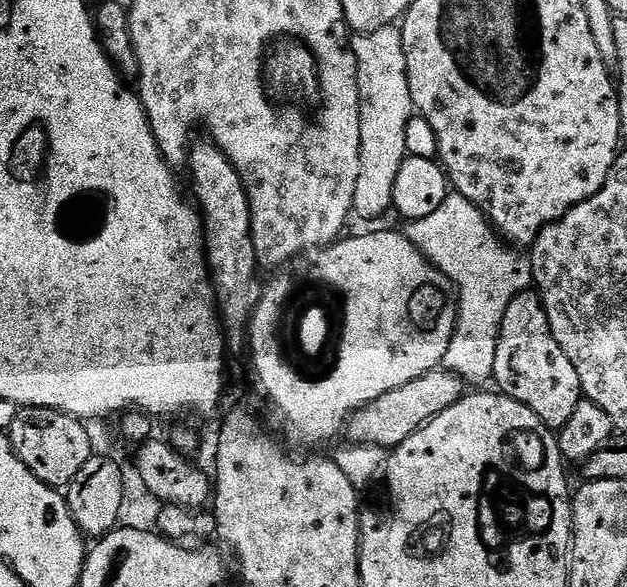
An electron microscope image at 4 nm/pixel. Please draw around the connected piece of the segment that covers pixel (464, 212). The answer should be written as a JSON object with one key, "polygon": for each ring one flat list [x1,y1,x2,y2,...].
{"polygon":[[450,195,439,211,427,215,427,219,410,221,404,227,408,244,421,250,453,284,458,300,457,326,447,347,444,368,470,386,484,386,481,384,493,376,503,315,511,299,533,285,532,260,502,240,489,218,460,195]]}

